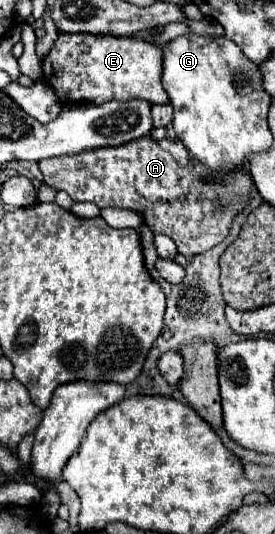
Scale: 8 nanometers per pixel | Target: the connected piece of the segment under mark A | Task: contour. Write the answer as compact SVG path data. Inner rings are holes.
M148 136L116 148L90 150L74 156L46 158L46 160L40 160L38 166L40 166L40 172L44 174L44 182L54 190L68 192L74 202L94 202L98 208L130 208L130 210L142 212L148 226L158 234L170 236L176 242L178 252L184 256L202 254L214 248L218 242L222 242L228 236L234 216L248 206L248 194L252 186L252 178L242 170L230 174L230 178L220 176L216 172L210 172L202 164L192 164L182 142L152 140ZM218 198L226 202L224 210L214 208L214 200Z

